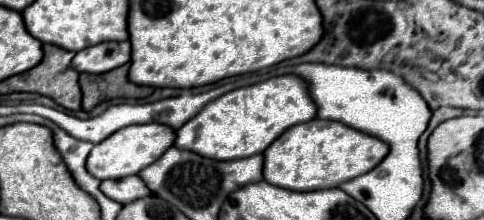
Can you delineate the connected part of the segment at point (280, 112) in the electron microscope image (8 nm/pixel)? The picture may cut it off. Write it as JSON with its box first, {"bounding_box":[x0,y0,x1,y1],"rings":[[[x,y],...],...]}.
{"bounding_box":[175,74,315,160],"rings":[[[291,74],[273,76],[265,82],[231,90],[209,102],[197,116],[179,128],[175,146],[215,160],[247,158],[263,154],[287,128],[309,122],[315,116],[315,102],[309,98],[307,84],[303,84],[303,80]]]}

